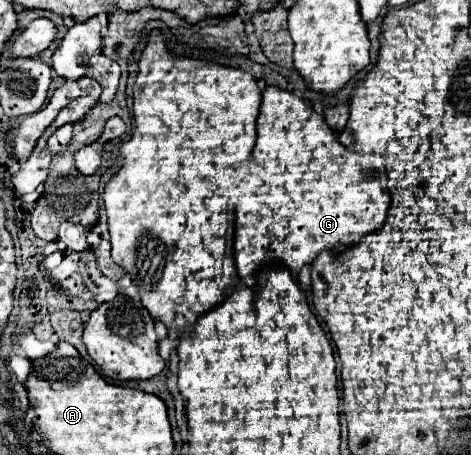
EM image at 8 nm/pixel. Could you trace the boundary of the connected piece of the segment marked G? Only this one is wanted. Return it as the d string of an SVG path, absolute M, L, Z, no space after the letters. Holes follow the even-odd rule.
M153 30L147 36L147 46L145 46L145 50L141 54L141 60L137 64L139 64L139 74L137 74L137 80L135 80L135 86L133 86L133 100L137 100L137 108L133 108L135 132L133 132L133 136L129 140L121 142L121 146L119 146L121 166L111 176L111 180L105 184L103 200L105 200L107 220L109 220L113 260L123 270L127 270L131 274L133 282L139 286L141 302L145 304L145 308L149 308L149 314L153 318L159 318L161 322L165 322L167 328L175 328L177 332L189 330L193 326L193 322L203 312L207 312L213 306L221 304L225 300L225 296L229 296L229 292L233 292L235 284L239 282L239 276L247 286L253 286L255 284L253 274L257 270L261 270L261 268L267 268L271 262L287 266L291 270L291 274L297 276L299 270L303 268L303 264L311 264L311 260L317 256L317 252L321 252L325 248L343 250L343 248L359 242L361 236L381 228L381 224L385 222L391 198L389 198L389 190L387 190L387 174L385 174L383 158L379 154L373 154L373 152L369 154L369 152L347 150L337 140L335 130L329 128L325 118L321 114L317 114L309 104L305 104L293 92L281 90L277 86L267 86L263 90L263 100L261 100L259 84L251 74L247 74L241 68L221 66L217 62L209 62L209 60L203 60L203 58L171 54L161 30ZM157 176L165 176L165 178L159 182ZM233 208L235 208L235 240L233 240ZM145 232L149 232L151 236L155 236L159 240L163 240L161 236L165 236L165 244L145 244ZM233 250L235 250L237 270L235 270L235 264L233 264Z

